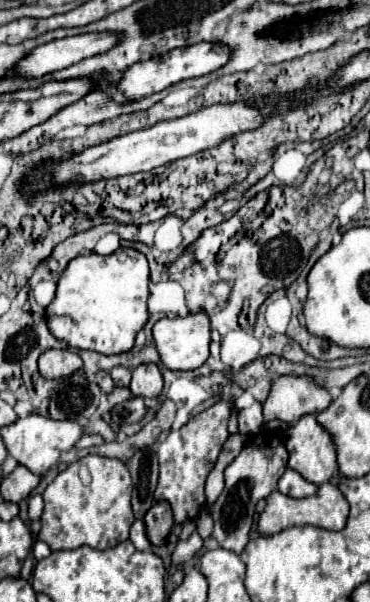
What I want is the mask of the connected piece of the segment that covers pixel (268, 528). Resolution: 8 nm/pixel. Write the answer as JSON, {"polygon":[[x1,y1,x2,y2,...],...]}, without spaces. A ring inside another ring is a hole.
{"polygon":[[323,483,319,485,315,495,305,497,305,499,291,499,279,491,273,491,267,497,265,511,259,515,257,529,263,535,275,535,275,533,281,533,283,529,303,527,303,525,315,525,315,527,329,529,329,531,341,531,347,525,347,517,349,517,349,503,345,495,339,491,339,487,331,483]]}

